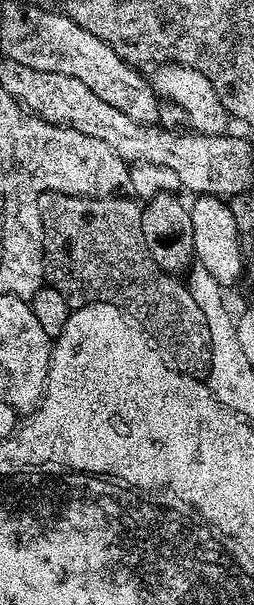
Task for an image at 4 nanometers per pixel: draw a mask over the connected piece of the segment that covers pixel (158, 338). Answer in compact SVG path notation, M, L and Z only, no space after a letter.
M45 191L37 198L37 214L42 250L45 252L45 274L48 286L59 289L70 308L104 305L123 309L144 329L146 335L160 347L165 358L177 370L194 377L208 376L213 366L211 329L207 329L207 317L189 292L188 286L178 276L169 272L151 257L147 241L143 237L141 207L133 197L120 199L120 194L92 197L67 195L58 191Z

